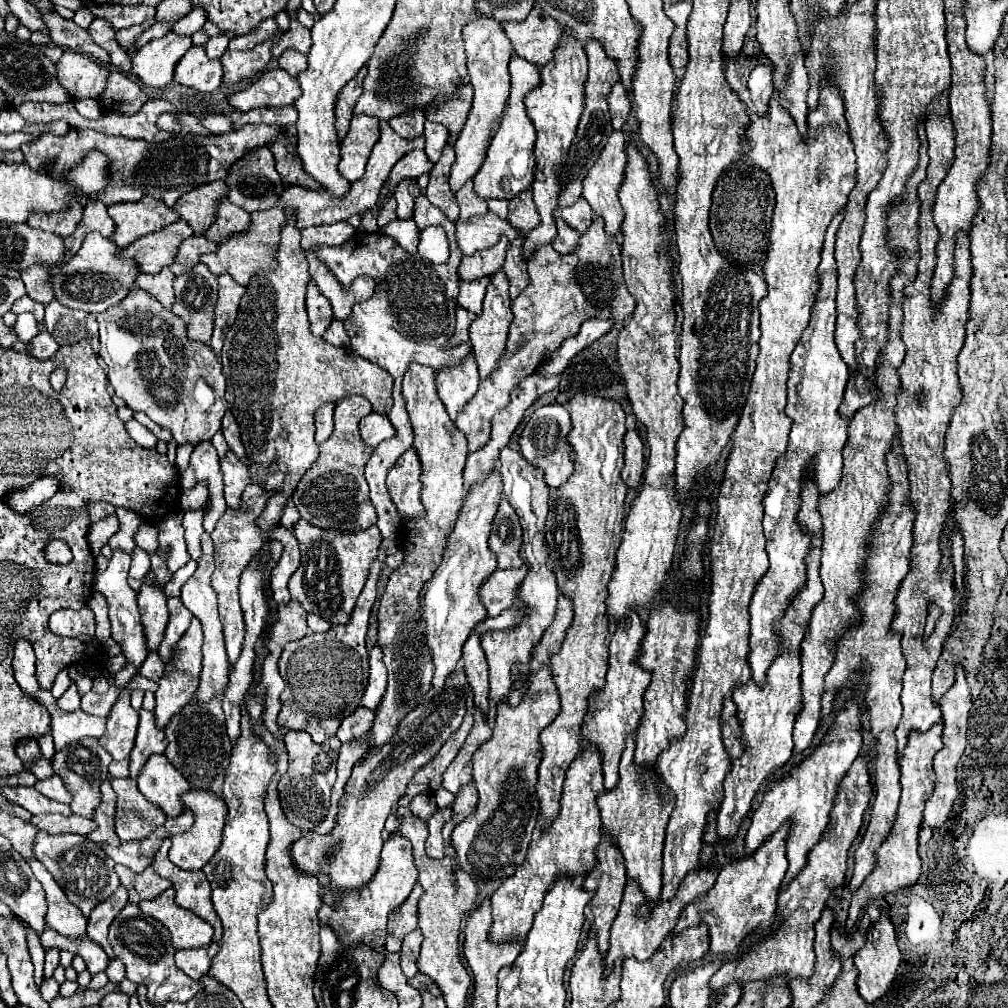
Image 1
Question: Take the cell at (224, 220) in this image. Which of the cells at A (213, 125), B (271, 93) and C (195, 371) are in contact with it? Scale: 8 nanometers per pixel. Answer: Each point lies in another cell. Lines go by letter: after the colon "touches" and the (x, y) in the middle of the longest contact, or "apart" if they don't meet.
A: apart
B: apart
C: apart

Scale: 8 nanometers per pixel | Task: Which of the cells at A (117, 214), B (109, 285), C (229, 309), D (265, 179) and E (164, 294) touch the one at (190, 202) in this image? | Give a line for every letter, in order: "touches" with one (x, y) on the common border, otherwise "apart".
A: touches (175, 211)
B: apart
C: apart
D: touches (226, 188)
E: apart

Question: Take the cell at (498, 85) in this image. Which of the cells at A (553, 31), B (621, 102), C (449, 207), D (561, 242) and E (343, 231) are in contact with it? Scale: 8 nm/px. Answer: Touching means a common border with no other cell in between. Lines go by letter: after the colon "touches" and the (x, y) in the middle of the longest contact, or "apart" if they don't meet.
A: touches (507, 37)
B: apart
C: touches (450, 171)
D: apart
E: apart

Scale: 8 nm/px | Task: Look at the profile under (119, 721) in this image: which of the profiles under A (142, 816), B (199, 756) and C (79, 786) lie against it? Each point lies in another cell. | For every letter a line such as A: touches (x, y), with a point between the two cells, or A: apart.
A: touches (120, 778)
B: apart
C: touches (109, 753)

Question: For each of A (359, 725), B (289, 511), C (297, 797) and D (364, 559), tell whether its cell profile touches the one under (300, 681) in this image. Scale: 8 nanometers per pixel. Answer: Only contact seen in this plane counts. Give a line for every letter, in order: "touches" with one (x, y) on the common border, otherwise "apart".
A: touches (345, 717)
B: apart
C: touches (307, 733)
D: touches (361, 589)

